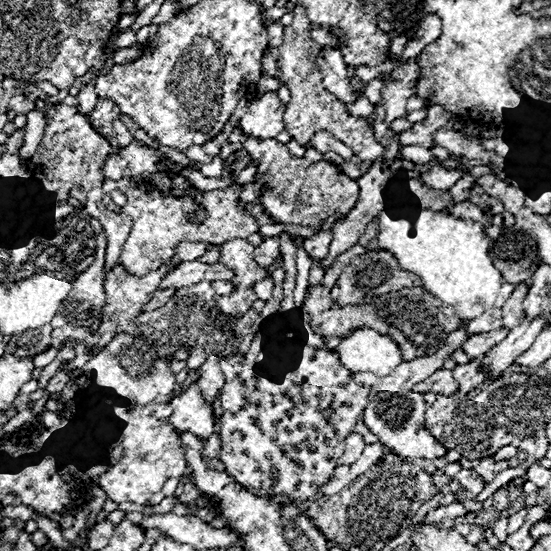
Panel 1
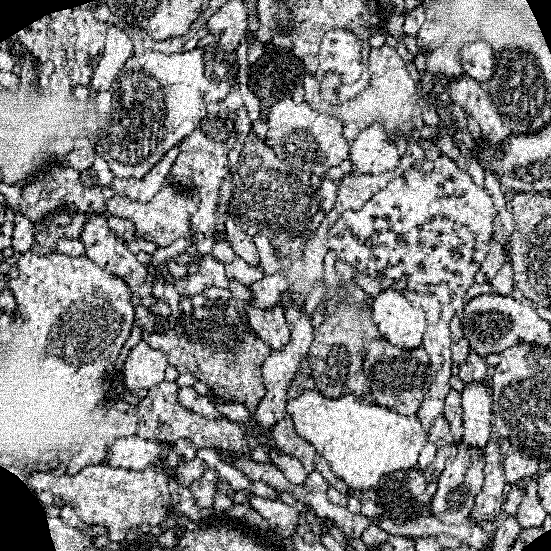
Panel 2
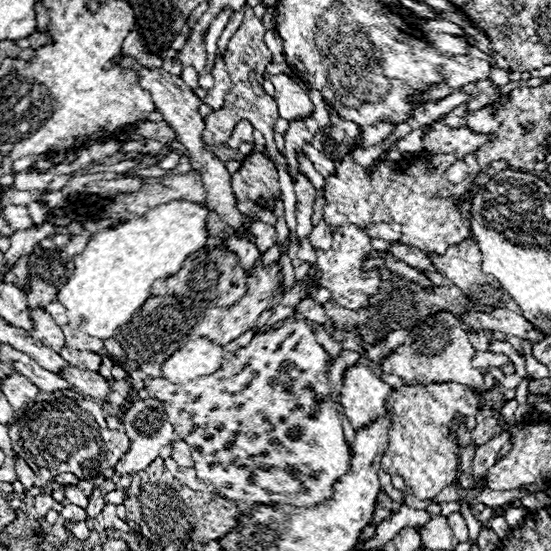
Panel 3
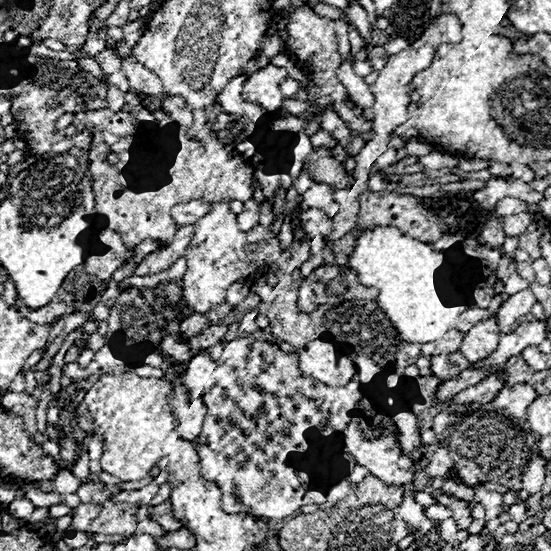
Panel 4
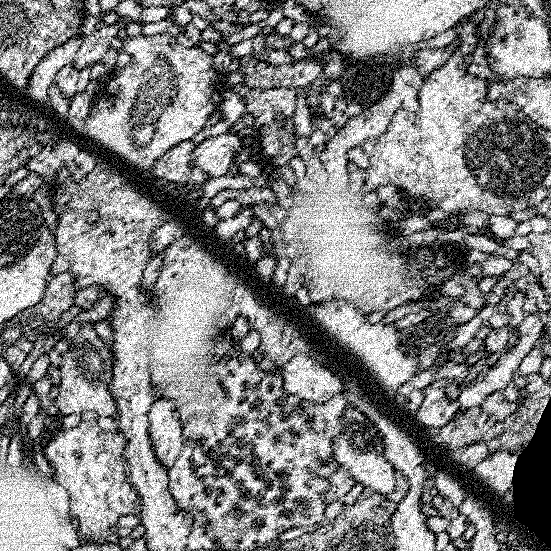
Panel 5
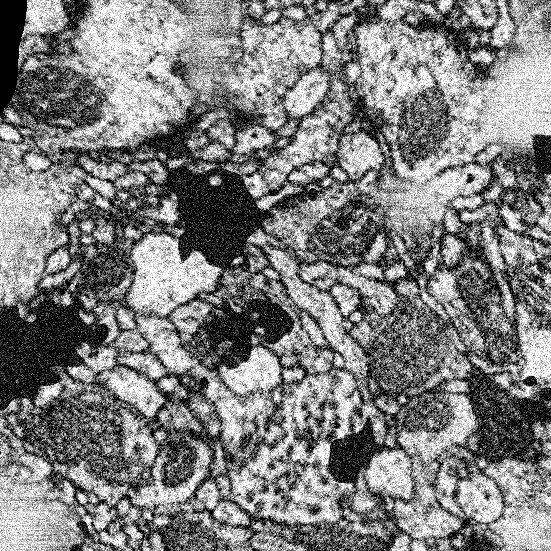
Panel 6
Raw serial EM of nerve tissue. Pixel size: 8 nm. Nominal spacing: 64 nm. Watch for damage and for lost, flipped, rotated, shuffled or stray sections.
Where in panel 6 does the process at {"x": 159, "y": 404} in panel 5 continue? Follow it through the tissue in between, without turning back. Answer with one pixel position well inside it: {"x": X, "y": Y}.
{"x": 391, "y": 472}

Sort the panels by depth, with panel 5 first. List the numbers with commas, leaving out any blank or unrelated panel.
5, 4, 3, 1, 2, 6

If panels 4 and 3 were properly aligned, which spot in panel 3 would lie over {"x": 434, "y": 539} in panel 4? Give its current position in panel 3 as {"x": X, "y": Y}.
{"x": 110, "y": 523}

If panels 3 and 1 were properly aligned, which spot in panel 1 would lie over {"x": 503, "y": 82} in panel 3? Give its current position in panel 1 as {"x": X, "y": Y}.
{"x": 85, "y": 98}

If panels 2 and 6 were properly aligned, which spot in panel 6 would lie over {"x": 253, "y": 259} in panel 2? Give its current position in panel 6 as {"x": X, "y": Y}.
{"x": 378, "y": 299}

